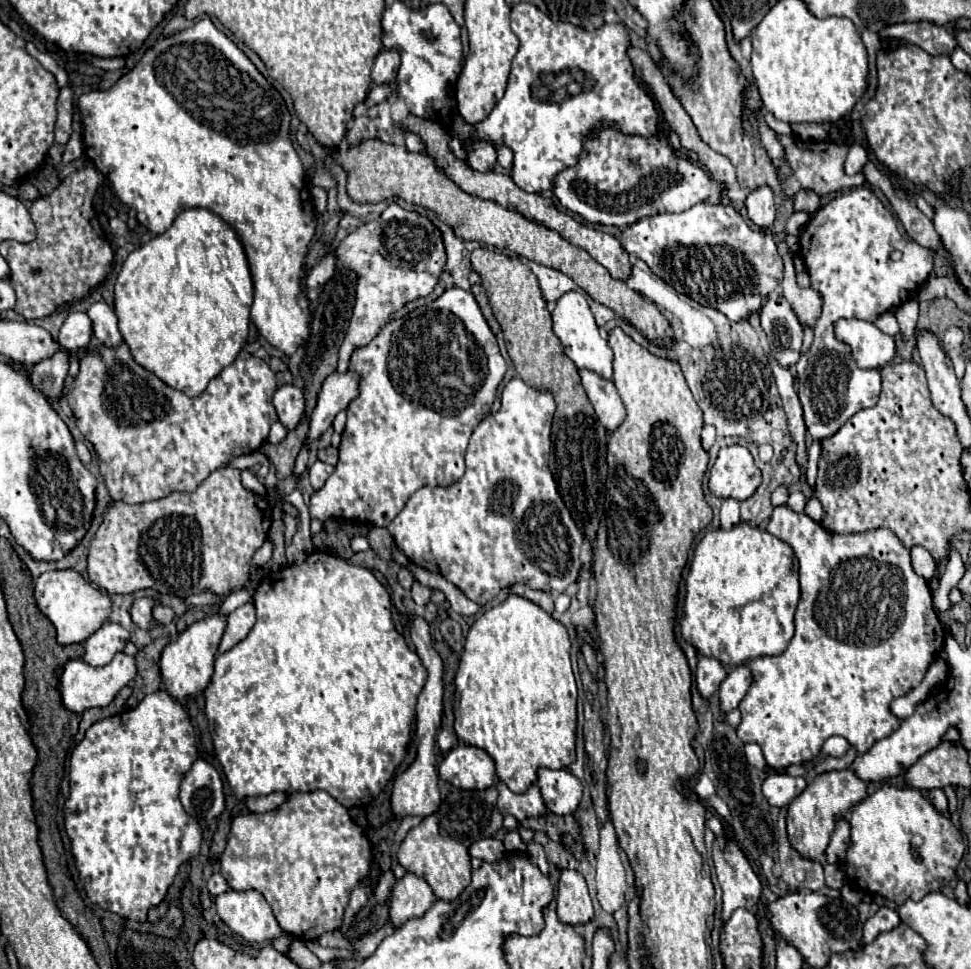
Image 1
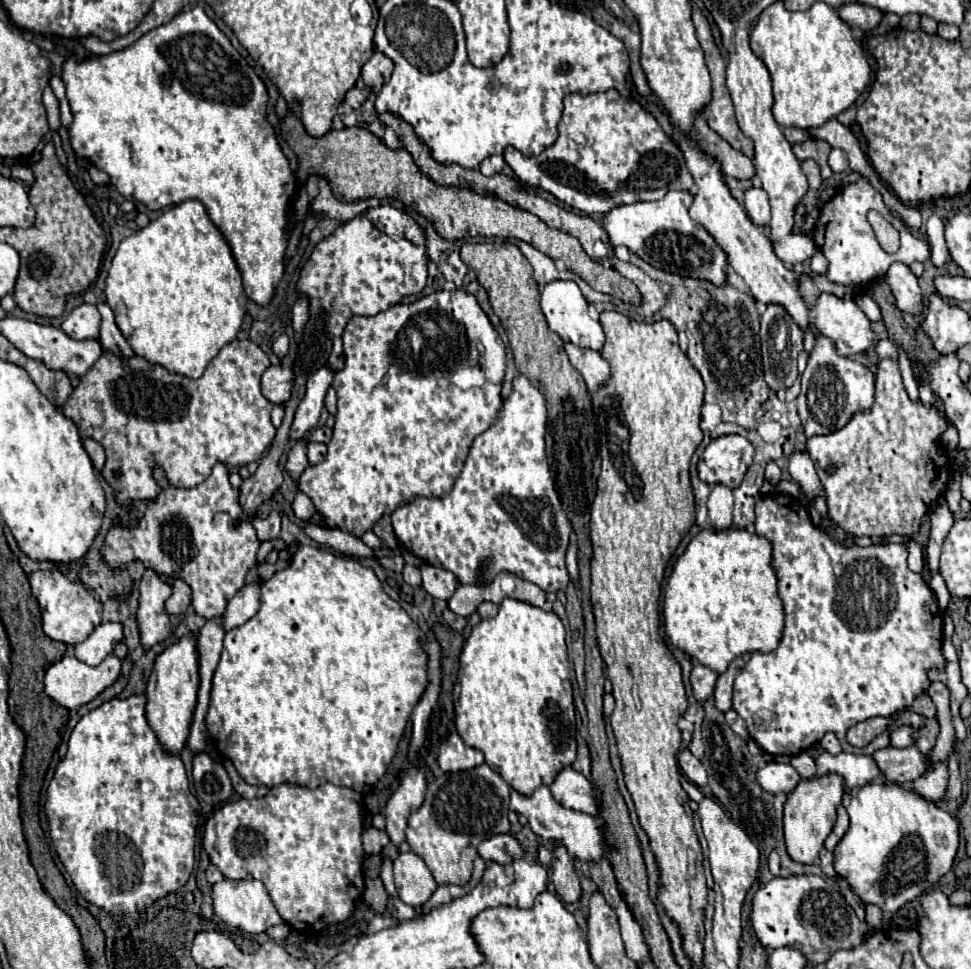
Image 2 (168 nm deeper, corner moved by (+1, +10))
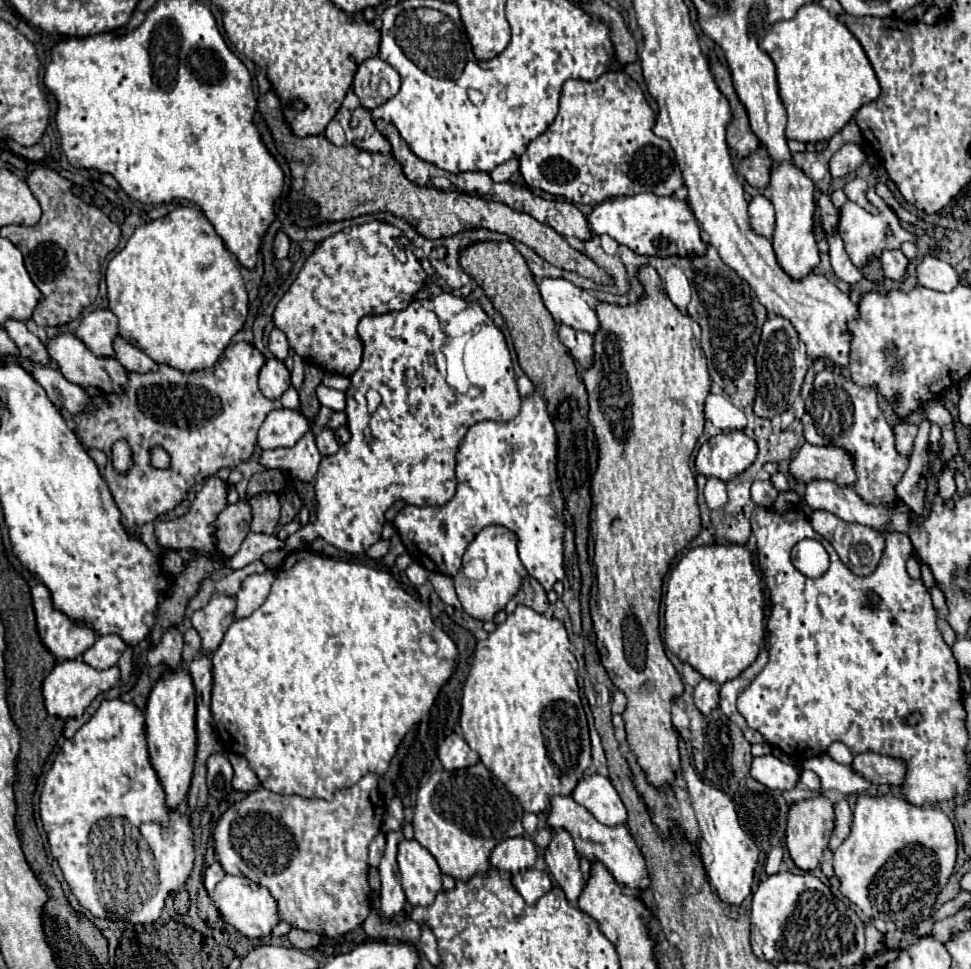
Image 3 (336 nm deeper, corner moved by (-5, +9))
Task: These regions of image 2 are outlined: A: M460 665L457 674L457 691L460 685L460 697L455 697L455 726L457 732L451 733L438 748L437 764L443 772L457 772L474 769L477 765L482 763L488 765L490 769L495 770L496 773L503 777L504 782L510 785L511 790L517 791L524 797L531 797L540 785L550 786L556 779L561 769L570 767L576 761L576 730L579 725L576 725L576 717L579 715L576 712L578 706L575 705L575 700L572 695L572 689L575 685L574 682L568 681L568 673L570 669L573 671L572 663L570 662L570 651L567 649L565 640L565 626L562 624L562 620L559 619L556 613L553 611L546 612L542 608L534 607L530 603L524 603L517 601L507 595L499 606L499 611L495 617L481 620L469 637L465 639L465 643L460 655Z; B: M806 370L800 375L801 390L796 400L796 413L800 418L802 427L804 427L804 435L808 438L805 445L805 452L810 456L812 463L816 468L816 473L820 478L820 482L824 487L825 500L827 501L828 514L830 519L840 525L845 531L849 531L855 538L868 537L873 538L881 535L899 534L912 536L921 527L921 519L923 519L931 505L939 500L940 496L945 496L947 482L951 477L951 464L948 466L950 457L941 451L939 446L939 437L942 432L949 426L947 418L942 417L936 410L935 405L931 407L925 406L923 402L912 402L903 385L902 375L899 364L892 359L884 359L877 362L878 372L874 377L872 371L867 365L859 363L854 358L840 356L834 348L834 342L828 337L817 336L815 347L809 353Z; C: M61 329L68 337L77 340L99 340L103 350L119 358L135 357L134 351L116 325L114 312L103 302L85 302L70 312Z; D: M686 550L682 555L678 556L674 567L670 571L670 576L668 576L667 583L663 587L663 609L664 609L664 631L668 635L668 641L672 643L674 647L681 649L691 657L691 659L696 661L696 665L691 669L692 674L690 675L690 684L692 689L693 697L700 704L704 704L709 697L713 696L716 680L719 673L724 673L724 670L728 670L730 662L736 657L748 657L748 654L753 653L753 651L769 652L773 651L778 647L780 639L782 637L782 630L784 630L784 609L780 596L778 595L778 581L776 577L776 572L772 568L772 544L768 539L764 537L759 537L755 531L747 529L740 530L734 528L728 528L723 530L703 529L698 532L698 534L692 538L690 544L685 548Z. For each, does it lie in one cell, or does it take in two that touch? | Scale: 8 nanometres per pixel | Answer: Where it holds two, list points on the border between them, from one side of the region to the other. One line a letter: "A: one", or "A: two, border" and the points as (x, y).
A: two, border (458, 732), (459, 737), (467, 746), (473, 746), (481, 753), (484, 762)
B: two, border (875, 377), (873, 402), (869, 409), (858, 412), (842, 428), (808, 438)
C: two, border (96, 302), (95, 307), (100, 316), (99, 339)
D: two, border (696, 662), (699, 661), (717, 674)

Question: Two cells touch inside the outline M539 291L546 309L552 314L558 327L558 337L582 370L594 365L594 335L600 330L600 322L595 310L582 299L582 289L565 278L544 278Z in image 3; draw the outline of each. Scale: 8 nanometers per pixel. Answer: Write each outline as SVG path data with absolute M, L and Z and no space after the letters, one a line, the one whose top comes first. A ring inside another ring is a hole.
M544 278L539 291L555 322L594 336L600 330L595 310L582 299L582 289L565 278Z
M557 323L558 337L582 370L594 365L594 337L591 334L579 332Z

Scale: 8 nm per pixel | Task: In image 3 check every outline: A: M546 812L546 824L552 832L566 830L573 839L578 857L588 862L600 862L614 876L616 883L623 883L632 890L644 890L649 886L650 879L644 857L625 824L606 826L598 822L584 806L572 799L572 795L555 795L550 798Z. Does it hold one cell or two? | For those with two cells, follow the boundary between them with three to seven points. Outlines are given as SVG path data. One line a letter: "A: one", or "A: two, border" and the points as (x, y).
A: one

